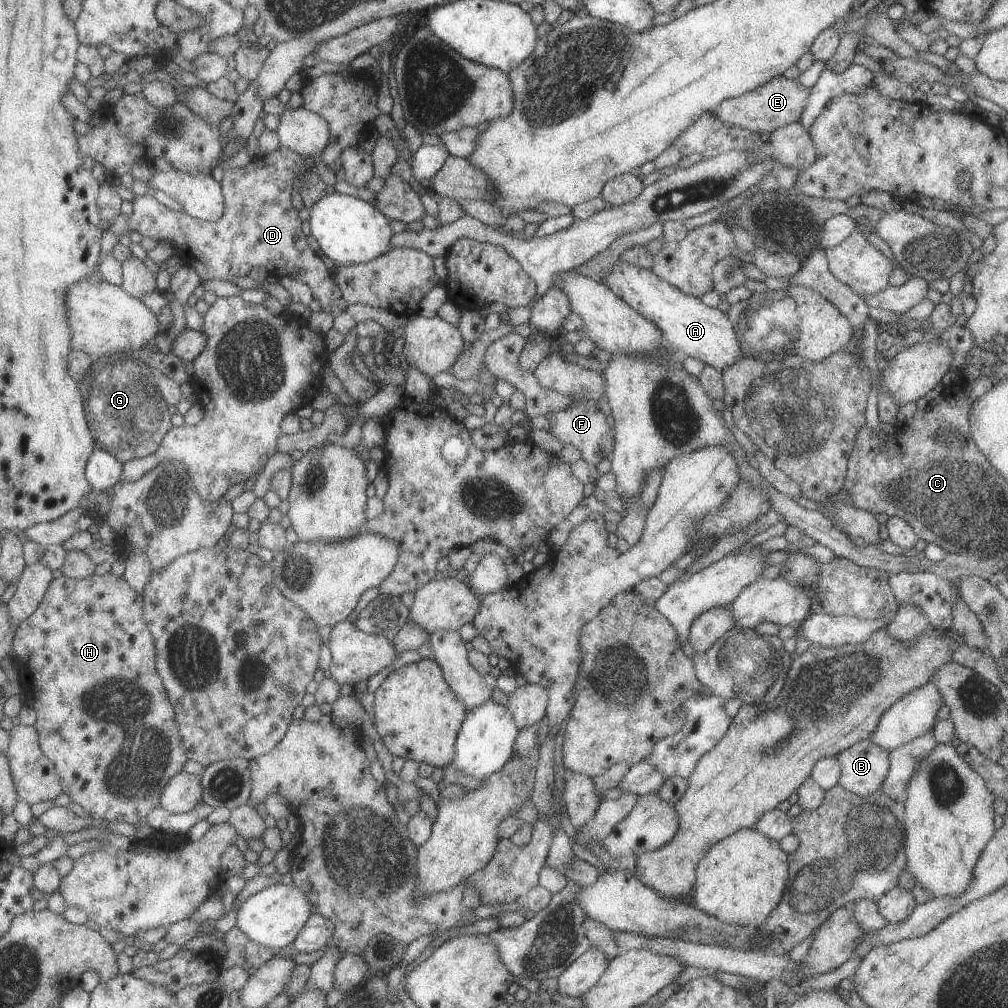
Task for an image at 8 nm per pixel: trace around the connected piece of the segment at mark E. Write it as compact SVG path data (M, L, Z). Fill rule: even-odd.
M782 75L774 77L756 90L724 100L715 106L714 112L724 124L739 126L752 132L771 134L778 127L800 122L810 93L811 89L804 87L799 80L788 79Z

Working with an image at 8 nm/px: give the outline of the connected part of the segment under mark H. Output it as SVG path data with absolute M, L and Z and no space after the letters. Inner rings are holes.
M109 572L104 575L94 574L85 579L73 579L62 575L60 578L52 580L38 608L24 622L20 622L13 640L12 654L18 656L26 668L26 672L30 672L30 682L28 682L31 692L29 698L32 699L30 708L33 708L37 714L34 726L39 734L42 752L55 764L61 778L63 792L68 794L74 803L80 804L84 808L88 818L98 818L98 820L105 820L106 823L137 824L142 818L147 818L152 810L160 807L160 797L168 781L182 771L184 764L189 759L177 727L174 707L169 701L168 691L156 668L157 648L154 637L146 626L143 612L143 594L136 592L136 589L132 588L123 576L118 578Z

